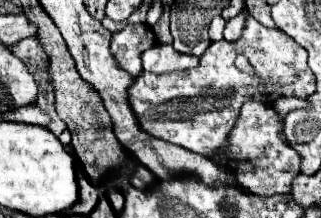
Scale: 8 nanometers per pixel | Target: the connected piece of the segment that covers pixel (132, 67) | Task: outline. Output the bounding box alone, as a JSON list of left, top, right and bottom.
[110,24,156,78]

